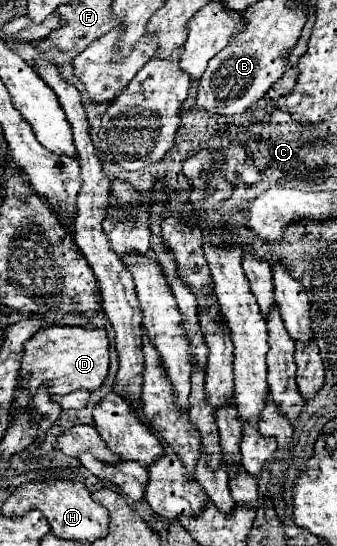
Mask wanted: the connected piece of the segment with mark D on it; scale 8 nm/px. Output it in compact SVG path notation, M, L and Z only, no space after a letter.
M52 326L38 330L26 344L22 352L22 364L18 368L18 386L28 390L32 398L40 386L48 386L50 394L70 394L74 390L98 390L108 376L108 338L106 330L88 330L80 326Z

